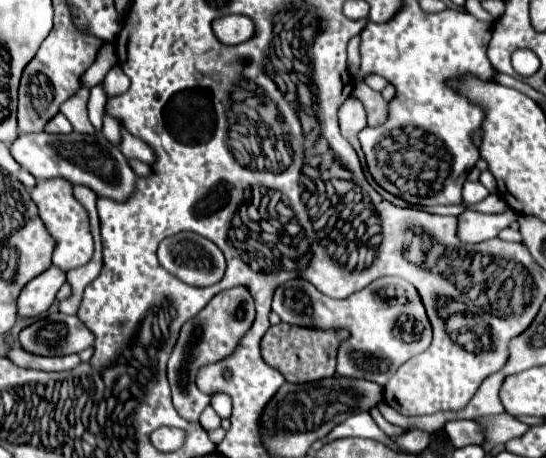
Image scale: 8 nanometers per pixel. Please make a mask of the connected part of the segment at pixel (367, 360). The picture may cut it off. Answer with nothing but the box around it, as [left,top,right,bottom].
[273,277,431,385]

